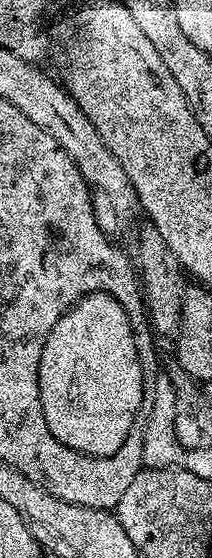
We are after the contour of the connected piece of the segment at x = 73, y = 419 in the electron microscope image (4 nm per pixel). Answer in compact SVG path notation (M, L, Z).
M111 292L85 295L59 318L39 361L39 393L43 415L50 431L68 448L82 455L112 456L135 428L136 415L144 397L146 376L134 329L123 305Z

